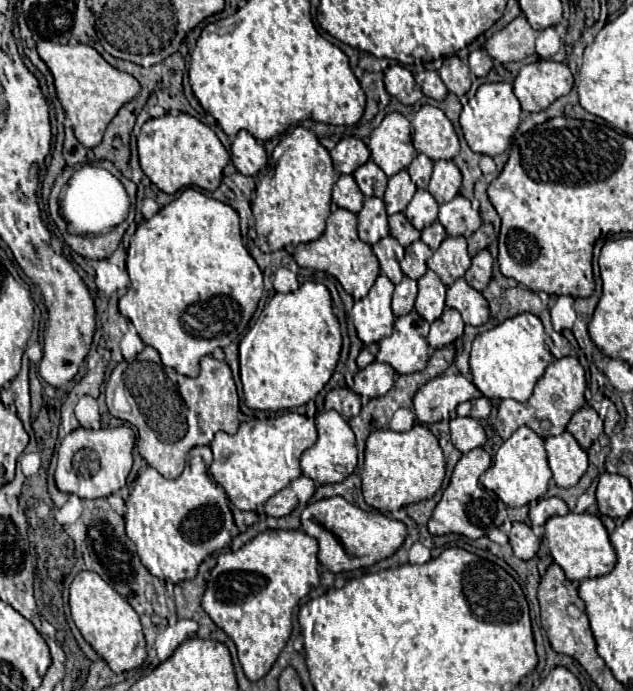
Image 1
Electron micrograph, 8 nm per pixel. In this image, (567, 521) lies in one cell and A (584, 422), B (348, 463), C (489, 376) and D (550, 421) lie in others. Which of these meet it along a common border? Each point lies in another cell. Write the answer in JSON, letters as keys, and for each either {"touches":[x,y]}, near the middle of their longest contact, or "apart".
{"A":"apart","B":"apart","C":"apart","D":"apart"}

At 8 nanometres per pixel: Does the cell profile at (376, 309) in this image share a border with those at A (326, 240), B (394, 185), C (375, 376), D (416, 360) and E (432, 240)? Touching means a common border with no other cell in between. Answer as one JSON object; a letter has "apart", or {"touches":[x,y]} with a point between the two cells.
{"A":{"touches":[369,288]},"B":"apart","C":"apart","D":{"touches":[391,332]},"E":"apart"}

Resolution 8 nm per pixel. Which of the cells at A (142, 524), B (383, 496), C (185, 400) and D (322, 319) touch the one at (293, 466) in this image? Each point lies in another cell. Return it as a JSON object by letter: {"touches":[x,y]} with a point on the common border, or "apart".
{"A":{"touches":[214,479]},"B":"apart","C":{"touches":[225,433]},"D":{"touches":[287,410]}}

